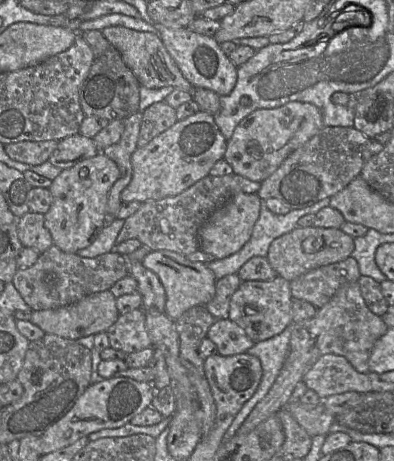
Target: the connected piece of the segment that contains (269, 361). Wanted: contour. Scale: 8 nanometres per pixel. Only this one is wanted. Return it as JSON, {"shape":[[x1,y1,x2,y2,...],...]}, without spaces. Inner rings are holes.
{"shape":[[293,325,287,326,280,334,269,339,255,342,247,353,257,357,262,367,262,379,253,396,247,400,240,411,236,414,231,425,224,434,223,442,227,442,236,435,246,417,256,404,261,401,276,380,287,353]]}

